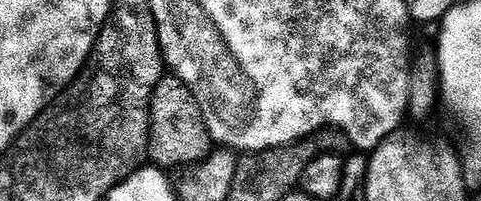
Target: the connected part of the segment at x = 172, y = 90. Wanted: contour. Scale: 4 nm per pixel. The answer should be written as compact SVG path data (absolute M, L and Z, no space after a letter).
M164 75L163 79L157 82L151 95L151 129L149 130L149 146L147 147L150 163L160 170L172 170L171 168L186 170L192 164L199 164L206 156L210 156L212 151L213 141L207 124L203 120L197 98L193 98L189 86L180 76Z

